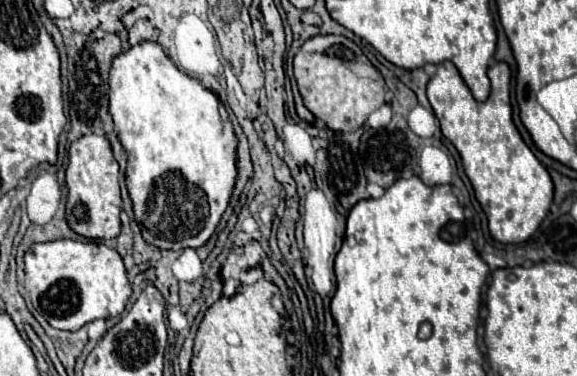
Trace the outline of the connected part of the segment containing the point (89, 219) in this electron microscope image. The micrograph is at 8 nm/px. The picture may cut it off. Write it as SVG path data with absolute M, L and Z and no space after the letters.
M87 134L69 146L67 166L67 222L89 240L109 240L121 232L121 194L119 194L119 164L113 158L111 144L105 136Z

